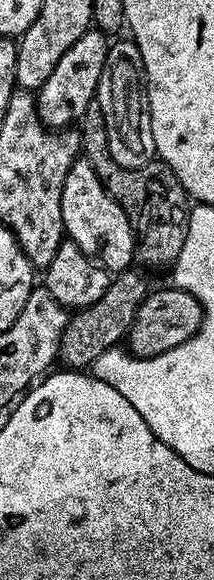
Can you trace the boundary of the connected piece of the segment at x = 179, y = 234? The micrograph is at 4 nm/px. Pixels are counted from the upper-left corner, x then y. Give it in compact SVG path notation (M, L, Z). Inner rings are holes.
M98 107L87 108L80 120L80 131L85 159L90 161L106 185L108 194L122 207L132 226L137 259L143 260L150 268L169 269L180 258L180 250L184 250L184 238L188 234L190 221L191 205L182 183L176 174L172 174L170 167L161 162L151 162L142 168L125 168L116 163L106 144L106 129Z

